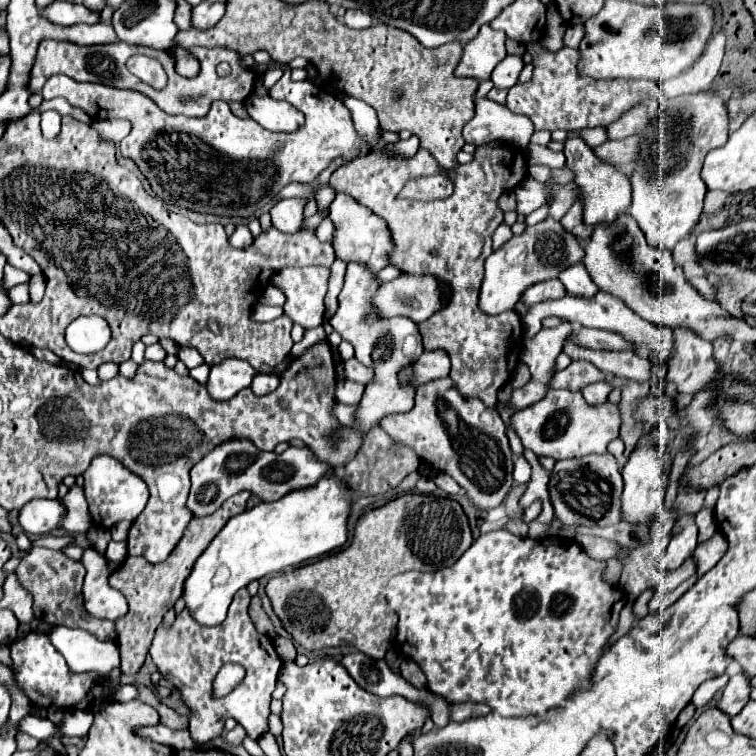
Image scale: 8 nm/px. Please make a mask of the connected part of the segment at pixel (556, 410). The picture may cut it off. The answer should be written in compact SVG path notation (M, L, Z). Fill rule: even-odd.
M548 390L542 400L512 414L510 426L520 436L526 450L532 450L540 458L550 456L558 462L586 454L604 454L608 442L618 438L620 412L618 406L610 402L602 406L588 406L580 392Z

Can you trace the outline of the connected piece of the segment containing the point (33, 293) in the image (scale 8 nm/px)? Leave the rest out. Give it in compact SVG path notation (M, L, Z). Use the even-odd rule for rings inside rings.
M43 274L31 276L29 281L30 301L38 303L42 300L46 289L46 281Z

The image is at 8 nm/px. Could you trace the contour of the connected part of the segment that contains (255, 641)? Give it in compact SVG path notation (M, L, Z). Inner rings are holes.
M242 588L242 592L238 592L230 604L226 624L220 624L218 628L200 626L184 610L170 628L158 628L150 646L150 656L156 668L178 692L182 692L182 702L190 708L188 732L194 744L200 748L208 746L224 732L226 718L234 718L238 724L242 724L252 740L258 740L268 732L266 718L270 714L270 696L276 688L276 676L282 662L278 662L278 654L272 650L272 642L256 632L248 616L248 604L250 596L246 588ZM228 662L242 664L246 678L228 696L216 700L212 698L212 680Z

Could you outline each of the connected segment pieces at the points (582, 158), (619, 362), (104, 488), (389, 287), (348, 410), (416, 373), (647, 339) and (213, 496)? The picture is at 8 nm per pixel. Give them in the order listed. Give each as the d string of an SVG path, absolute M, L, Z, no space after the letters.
M572 138L566 140L564 144L564 154L566 154L566 168L574 174L574 184L576 188L580 188L580 200L584 204L582 210L582 222L588 226L598 226L598 224L612 224L620 214L624 214L630 206L630 180L628 176L624 176L622 172L618 172L614 166L598 160L592 152L592 148L588 148L584 144L584 140L580 138Z
M566 344L562 348L564 354L568 354L572 360L588 360L594 366L598 366L606 374L614 374L624 380L636 380L646 382L652 376L652 362L648 358L638 356L632 350L622 352L606 352L606 350L582 350L574 344Z
M96 456L82 476L84 476L86 500L90 504L90 516L96 526L112 528L114 524L122 520L134 522L148 502L146 484L134 472L130 472L128 468L124 468L118 460L110 456Z
M398 276L378 288L372 308L378 318L406 316L420 324L442 308L440 282L434 276Z
M334 404L334 406L332 406L332 416L334 416L334 418L340 422L340 424L350 424L350 422L352 422L350 418L352 418L352 414L354 414L354 412L352 412L354 408L356 408L356 406Z
M432 350L432 352L424 352L420 356L420 360L416 360L410 366L406 366L402 376L406 376L406 380L410 380L416 386L420 386L420 384L426 384L430 380L446 378L448 372L450 372L448 354L442 352L442 350Z
M596 292L594 298L584 298L584 296L564 296L558 300L546 300L544 304L534 304L528 308L528 312L522 316L524 324L524 338L532 338L540 328L542 320L548 316L558 316L560 320L566 320L570 324L580 324L584 328L596 328L596 330L608 330L620 334L628 344L632 344L636 350L654 354L654 358L664 366L668 360L674 356L674 334L670 328L658 328L642 318L638 318L622 300L616 296L610 296L606 292Z
M230 440L216 446L190 470L192 488L186 508L190 508L194 516L208 516L216 512L222 502L242 490L256 494L264 502L278 500L278 496L286 496L286 492L292 492L294 488L312 488L314 482L318 482L330 470L332 466L318 460L310 448L288 448L284 460L284 454L278 456L274 452L260 452L248 440Z

